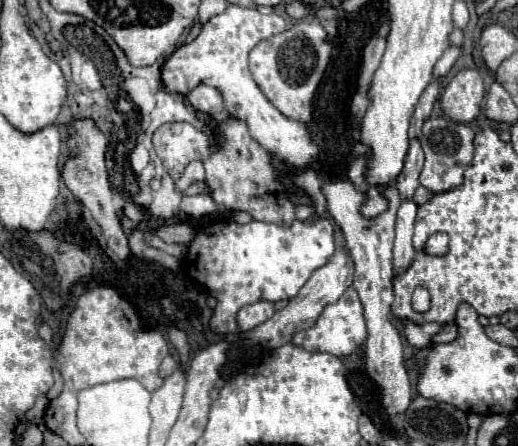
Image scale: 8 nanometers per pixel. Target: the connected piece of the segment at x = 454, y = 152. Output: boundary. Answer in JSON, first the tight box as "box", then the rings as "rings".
{"box":[420,118,474,194],"rings":[[[428,118],[424,122],[422,136],[420,136],[420,144],[422,144],[422,150],[426,154],[426,162],[424,162],[424,168],[420,172],[422,186],[432,190],[434,194],[460,186],[464,170],[470,164],[472,154],[474,154],[472,140],[474,140],[474,132],[470,126],[458,124],[452,120],[444,120],[444,118]]]}

